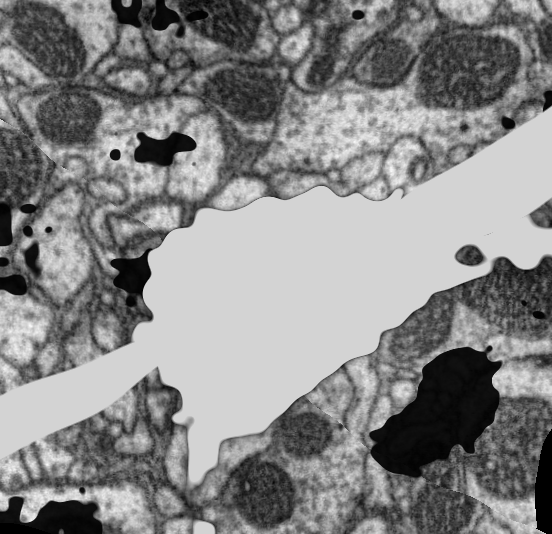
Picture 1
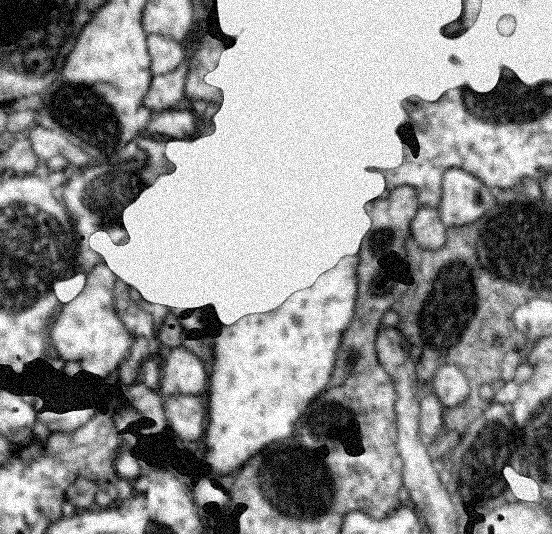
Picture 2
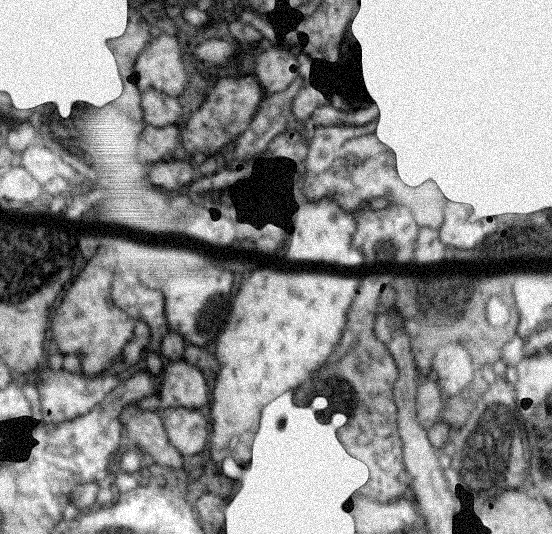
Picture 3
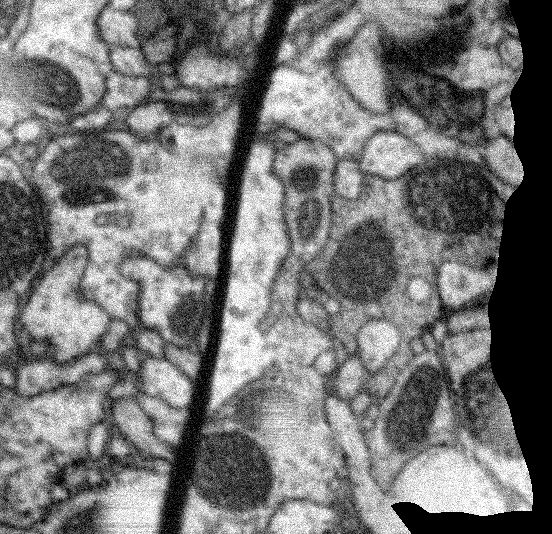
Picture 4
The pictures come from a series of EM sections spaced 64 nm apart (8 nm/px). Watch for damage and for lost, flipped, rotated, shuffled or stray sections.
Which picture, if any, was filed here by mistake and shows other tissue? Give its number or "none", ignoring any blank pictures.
none

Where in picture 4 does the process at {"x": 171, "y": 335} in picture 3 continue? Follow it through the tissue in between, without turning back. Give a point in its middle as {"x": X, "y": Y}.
{"x": 149, "y": 341}

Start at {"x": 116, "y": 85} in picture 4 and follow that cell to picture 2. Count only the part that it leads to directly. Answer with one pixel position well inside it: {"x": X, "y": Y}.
{"x": 166, "y": 90}

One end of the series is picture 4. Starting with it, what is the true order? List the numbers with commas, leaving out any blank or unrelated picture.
4, 3, 2, 1

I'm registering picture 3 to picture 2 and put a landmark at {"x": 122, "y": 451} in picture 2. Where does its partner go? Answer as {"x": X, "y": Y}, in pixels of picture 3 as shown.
{"x": 122, "y": 443}

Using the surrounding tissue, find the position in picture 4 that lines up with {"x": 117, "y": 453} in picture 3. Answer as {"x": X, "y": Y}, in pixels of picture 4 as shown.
{"x": 101, "y": 435}

